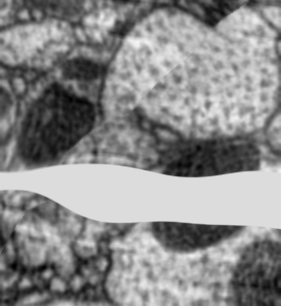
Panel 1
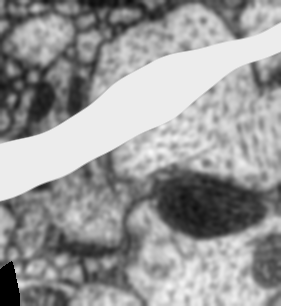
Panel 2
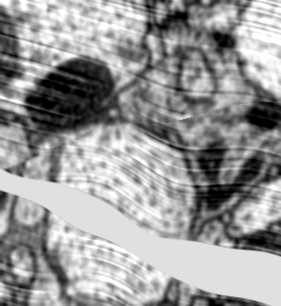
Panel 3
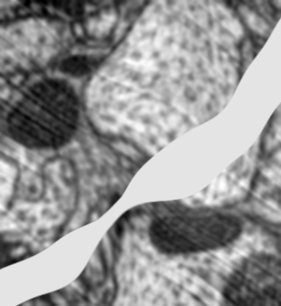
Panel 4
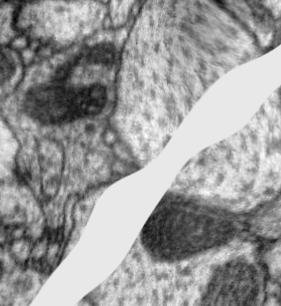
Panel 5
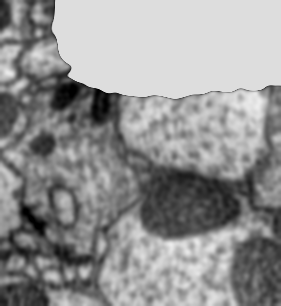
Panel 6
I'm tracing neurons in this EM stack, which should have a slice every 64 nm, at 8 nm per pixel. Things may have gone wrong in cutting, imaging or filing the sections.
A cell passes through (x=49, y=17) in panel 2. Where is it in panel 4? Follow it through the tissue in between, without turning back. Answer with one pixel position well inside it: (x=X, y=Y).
(x=33, y=43)

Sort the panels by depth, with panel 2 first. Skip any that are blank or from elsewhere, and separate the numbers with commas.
2, 6, 3, 5, 1, 4

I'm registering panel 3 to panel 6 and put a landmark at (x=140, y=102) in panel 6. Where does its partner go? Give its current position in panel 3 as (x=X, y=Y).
(x=171, y=187)

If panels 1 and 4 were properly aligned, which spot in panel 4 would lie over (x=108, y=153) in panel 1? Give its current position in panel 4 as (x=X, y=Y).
(x=87, y=177)

